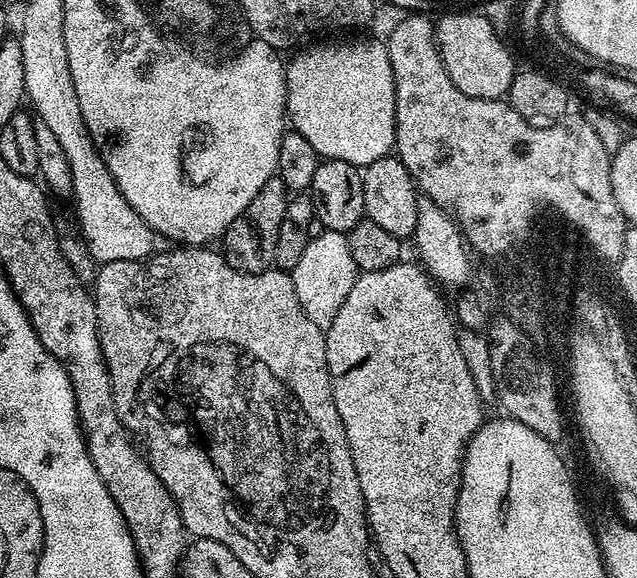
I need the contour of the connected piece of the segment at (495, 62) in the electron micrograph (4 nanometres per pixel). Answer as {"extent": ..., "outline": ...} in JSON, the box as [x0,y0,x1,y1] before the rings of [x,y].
{"extent":[435,16,510,100],"outline":[[[454,16],[442,21],[441,32],[435,36],[438,53],[448,70],[448,78],[464,94],[472,98],[500,100],[507,95],[506,84],[510,80],[510,60],[501,44],[493,38],[486,21],[471,16]]]}

